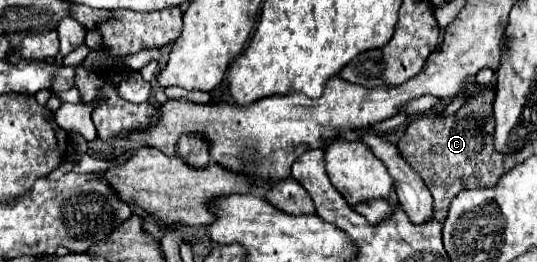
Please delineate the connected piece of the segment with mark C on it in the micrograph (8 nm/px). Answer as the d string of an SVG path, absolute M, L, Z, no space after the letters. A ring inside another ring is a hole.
M481 86L461 106L459 112L451 116L443 116L441 112L429 112L415 122L409 122L405 134L397 144L403 158L421 174L425 186L433 194L433 218L439 222L445 222L449 204L457 196L457 192L465 188L495 186L499 176L511 170L511 166L515 166L507 164L507 154L497 152L493 144L493 98L495 88Z

